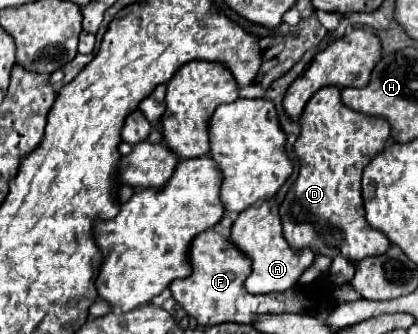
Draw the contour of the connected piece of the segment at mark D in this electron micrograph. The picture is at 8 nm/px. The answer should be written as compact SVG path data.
M325 86L313 94L301 114L301 136L295 142L295 154L301 158L301 172L297 182L291 186L287 198L281 204L281 222L283 234L291 248L311 248L315 254L323 254L329 258L343 256L359 262L367 256L377 256L389 250L391 242L381 234L381 230L373 230L365 222L365 208L361 198L361 172L367 162L377 156L391 138L391 126L379 118L369 116L351 108L345 108L341 102L341 92L337 86Z

